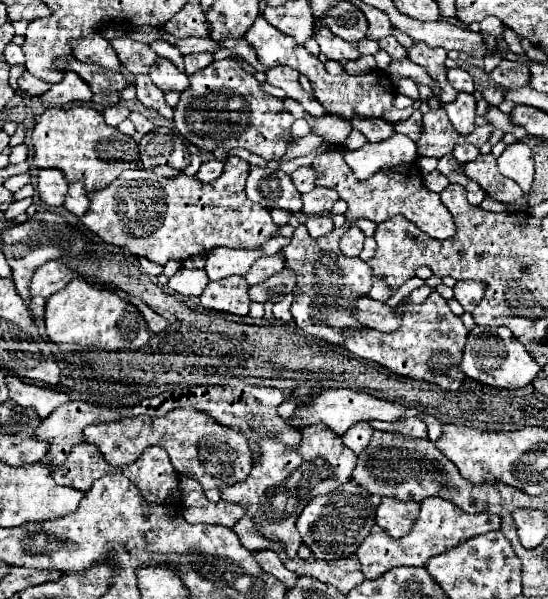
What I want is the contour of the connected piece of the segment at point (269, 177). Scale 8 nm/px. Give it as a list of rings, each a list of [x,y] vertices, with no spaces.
[[[252,167],[246,181],[246,197],[266,209],[286,209],[290,213],[302,209],[300,193],[280,169]]]

